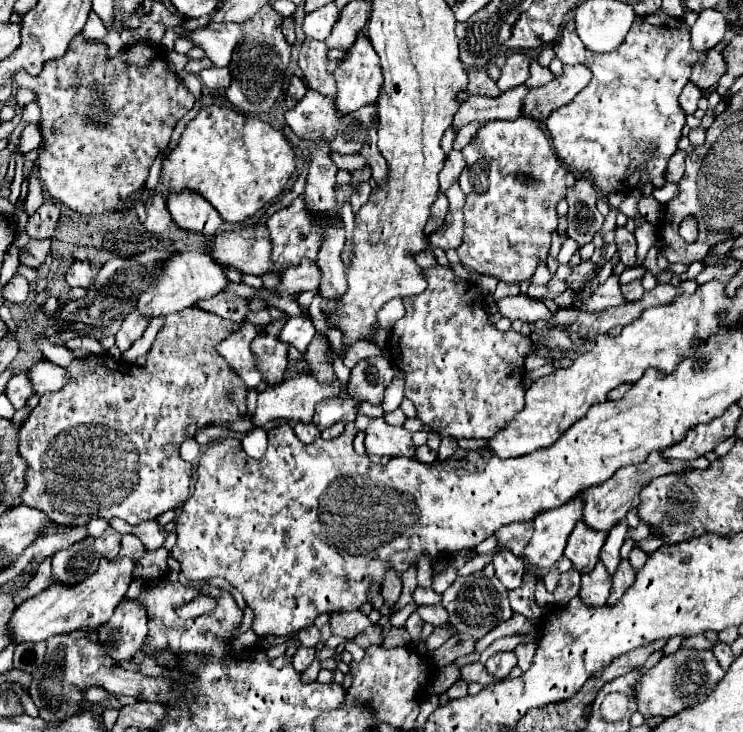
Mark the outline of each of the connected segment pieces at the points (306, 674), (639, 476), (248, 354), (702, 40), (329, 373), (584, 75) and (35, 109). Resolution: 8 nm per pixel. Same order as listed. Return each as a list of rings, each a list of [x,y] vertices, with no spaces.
[[[315,658],[313,664],[311,664],[304,672],[300,674],[301,682],[303,684],[309,684],[316,681],[320,669],[320,660]]]
[[[652,452],[642,464],[632,464],[632,466],[626,466],[626,468],[620,468],[610,480],[606,480],[604,484],[598,484],[598,486],[592,486],[588,490],[582,492],[582,498],[584,498],[584,522],[594,528],[594,530],[604,530],[608,532],[618,520],[622,520],[630,508],[636,508],[638,506],[638,500],[640,500],[640,490],[650,484],[650,480],[658,478],[658,476],[664,476],[664,474],[670,474],[670,472],[684,472],[684,470],[692,470],[692,468],[708,468],[710,462],[702,456],[702,458],[696,458],[696,460],[690,460],[690,462],[682,462],[682,460],[672,460],[672,458],[664,458],[662,452]]]
[[[244,324],[238,332],[228,336],[218,344],[218,352],[226,358],[226,362],[236,370],[254,370],[258,360],[250,348],[258,330],[254,324]]]
[[[702,10],[692,26],[692,44],[698,50],[714,48],[726,34],[726,20],[720,10]]]
[[[316,332],[308,350],[304,352],[304,360],[308,362],[310,374],[320,384],[332,384],[336,380],[334,366],[330,360],[330,342],[324,332]]]
[[[586,64],[564,66],[562,74],[564,78],[558,76],[550,84],[534,88],[534,92],[530,92],[530,100],[526,100],[526,106],[530,108],[528,116],[544,120],[552,110],[568,104],[592,80],[592,72]]]
[[[32,102],[24,107],[22,119],[27,123],[38,123],[40,114],[41,110],[39,106],[35,102]]]

